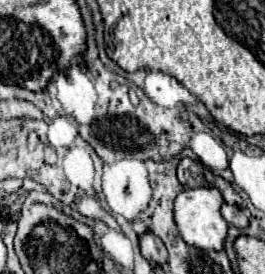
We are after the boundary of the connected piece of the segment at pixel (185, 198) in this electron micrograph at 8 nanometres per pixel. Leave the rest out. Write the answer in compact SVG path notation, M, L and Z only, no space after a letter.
M200 187L200 189L184 189L176 201L174 201L174 219L180 231L180 237L196 247L196 249L204 249L204 251L222 251L224 249L224 241L228 235L228 223L224 221L224 217L220 215L220 207L222 207L224 199L220 195L218 189L212 187Z

